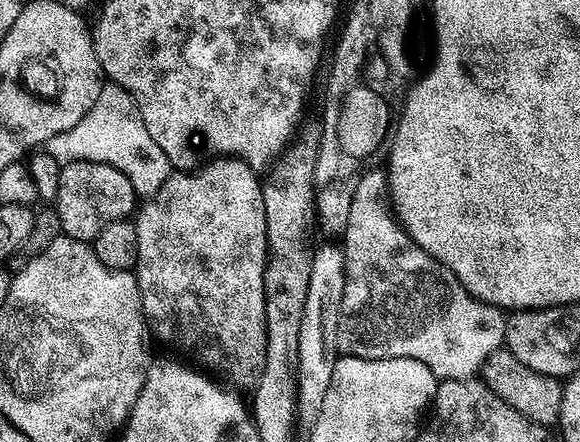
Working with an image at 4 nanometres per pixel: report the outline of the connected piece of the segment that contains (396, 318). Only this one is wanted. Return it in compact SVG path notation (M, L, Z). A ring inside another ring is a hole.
M365 169L361 173L360 179L358 180L358 188L354 188L354 200L350 203L350 217L346 220L346 228L342 235L342 249L344 251L346 286L342 292L342 308L338 316L336 336L334 339L335 349L341 355L349 358L409 358L410 360L418 360L422 364L426 364L426 368L430 368L430 372L434 372L437 380L443 380L446 378L477 377L480 373L481 366L484 365L484 361L494 351L504 346L506 324L508 323L505 311L501 310L498 306L491 306L482 300L478 300L456 279L454 272L450 272L448 266L444 266L438 260L434 260L418 244L414 244L411 236L396 221L389 203L386 201L386 174L383 169Z

